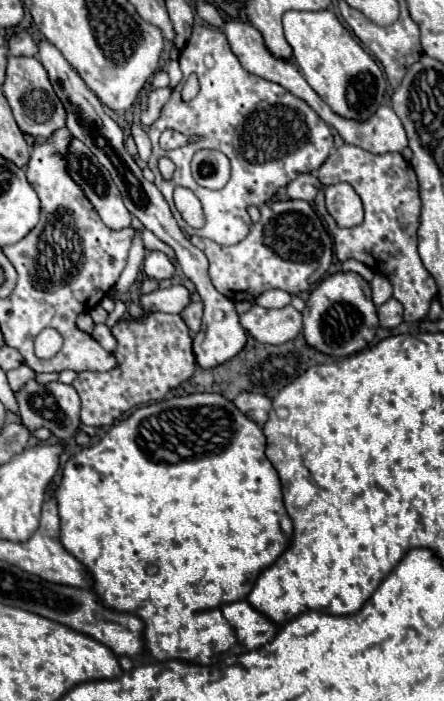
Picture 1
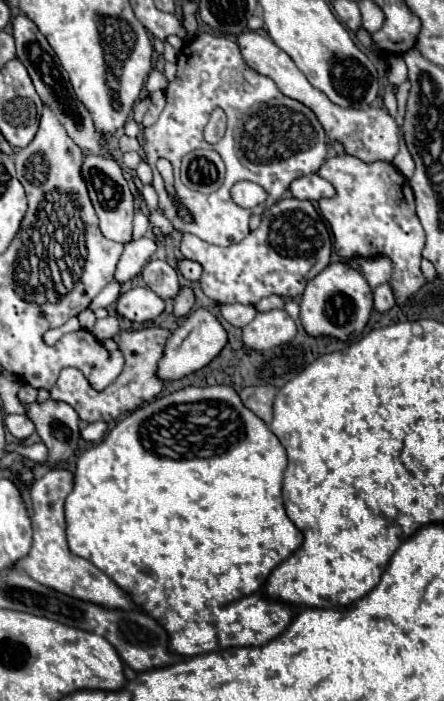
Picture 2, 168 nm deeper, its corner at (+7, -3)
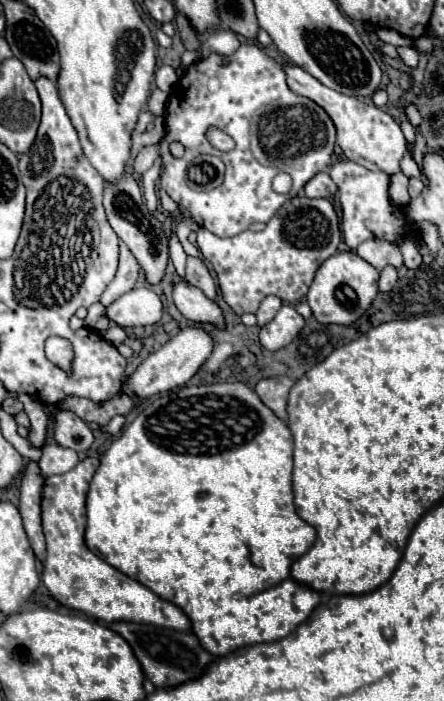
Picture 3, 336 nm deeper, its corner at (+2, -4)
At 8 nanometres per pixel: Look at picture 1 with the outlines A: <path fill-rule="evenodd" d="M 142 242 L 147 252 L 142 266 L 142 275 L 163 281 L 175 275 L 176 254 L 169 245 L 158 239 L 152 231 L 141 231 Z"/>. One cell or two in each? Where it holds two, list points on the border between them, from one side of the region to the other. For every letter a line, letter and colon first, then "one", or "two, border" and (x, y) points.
A: two, border (147, 252), (149, 250), (160, 250), (175, 262)

